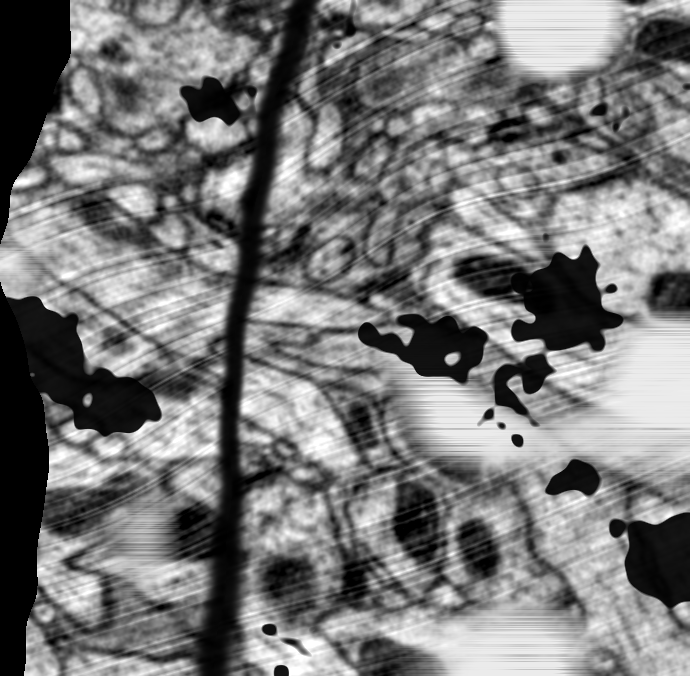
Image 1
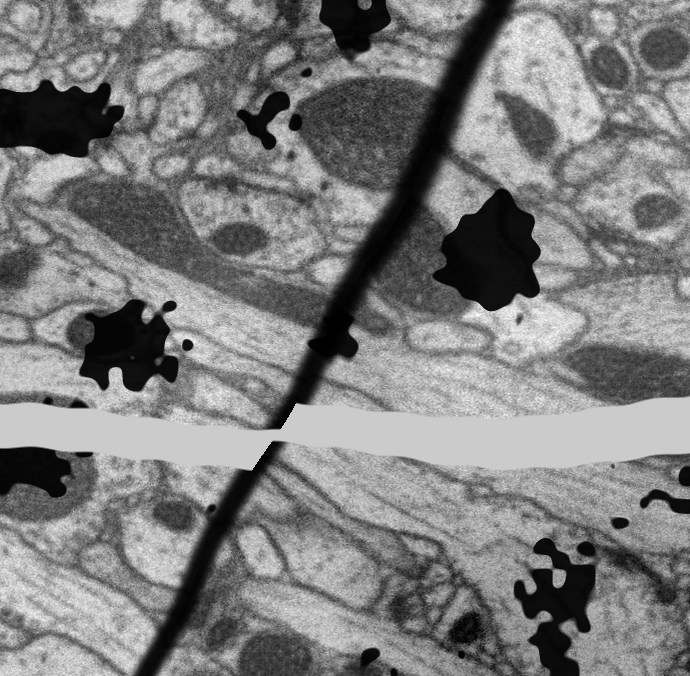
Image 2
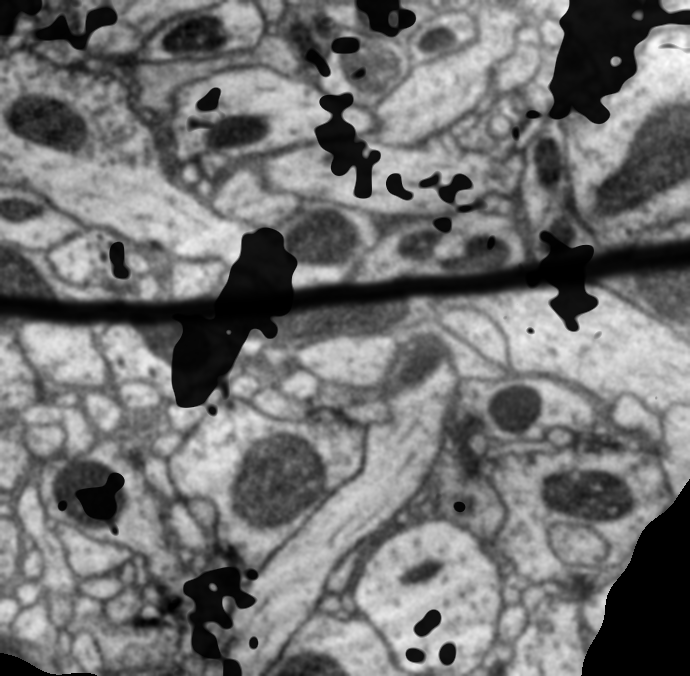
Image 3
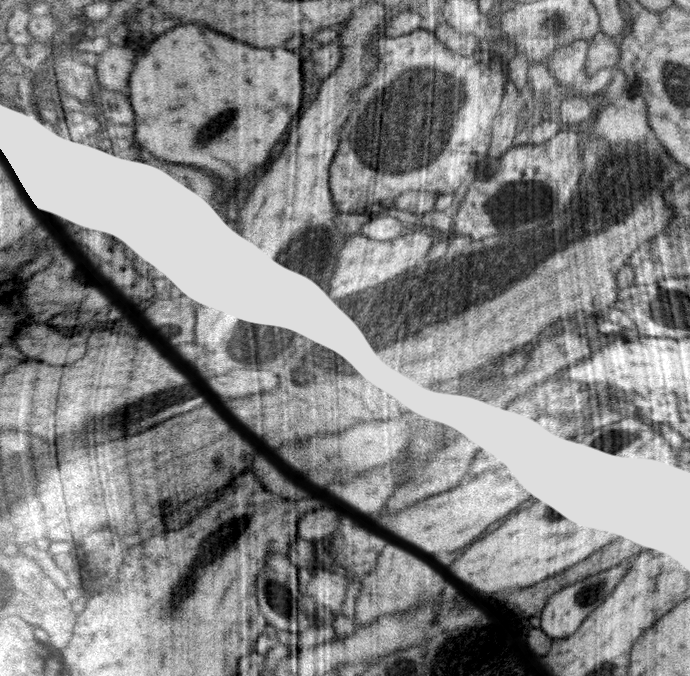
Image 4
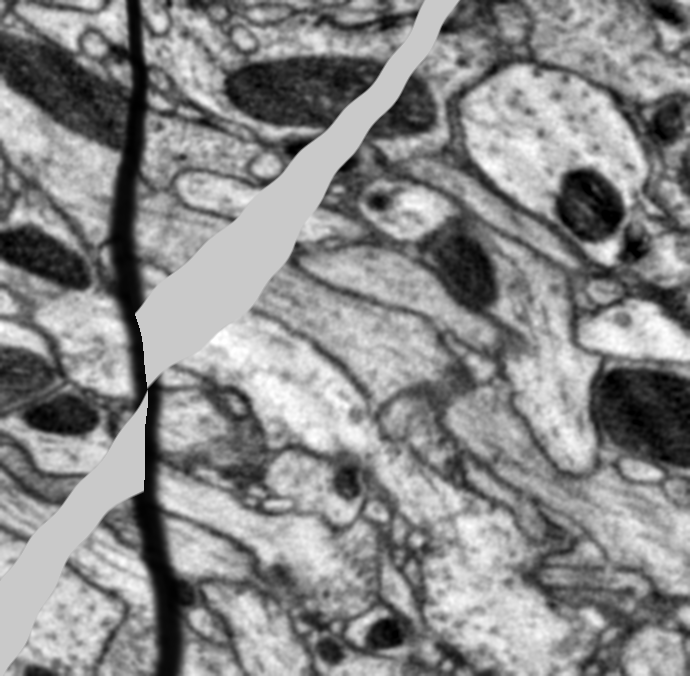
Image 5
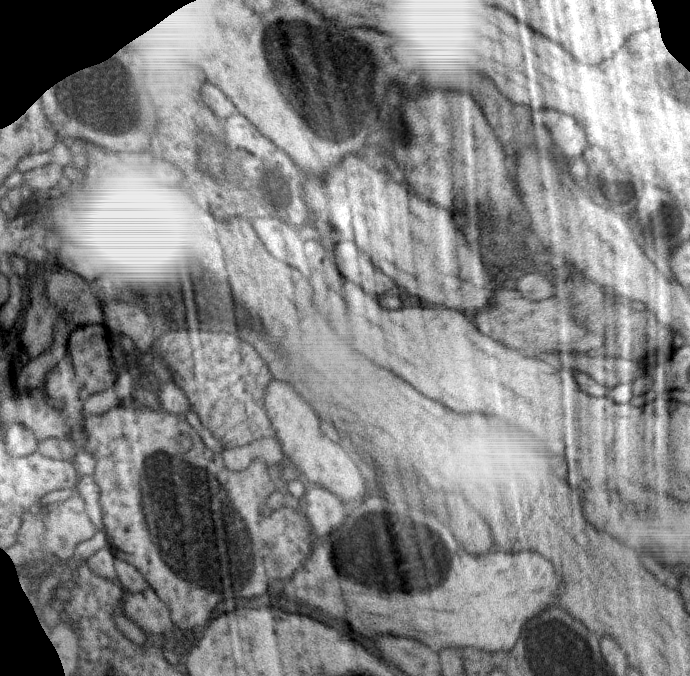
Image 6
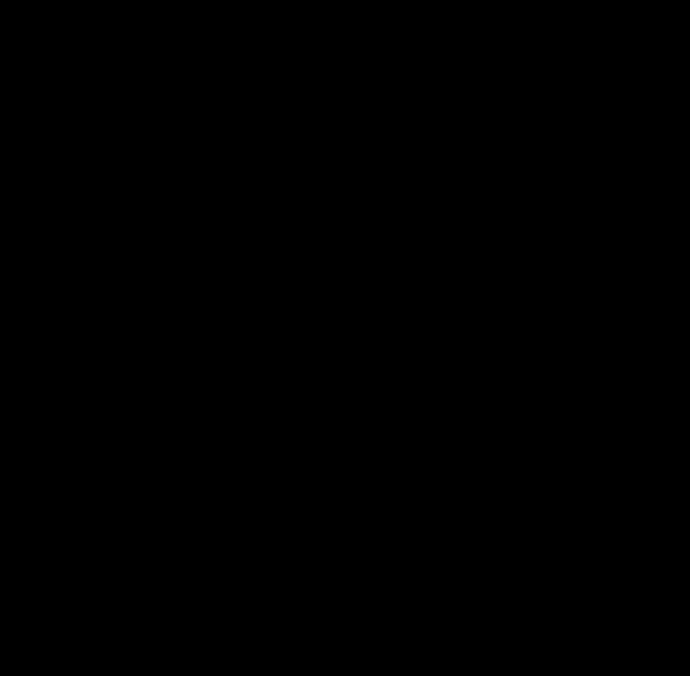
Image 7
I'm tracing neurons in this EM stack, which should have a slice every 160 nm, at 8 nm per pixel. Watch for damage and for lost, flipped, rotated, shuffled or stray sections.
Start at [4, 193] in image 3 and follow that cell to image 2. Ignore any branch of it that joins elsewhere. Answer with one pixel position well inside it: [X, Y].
[4, 327]

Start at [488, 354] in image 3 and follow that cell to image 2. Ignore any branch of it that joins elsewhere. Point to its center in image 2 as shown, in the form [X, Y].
[434, 336]

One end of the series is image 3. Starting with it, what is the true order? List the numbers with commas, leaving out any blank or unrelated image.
3, 4, 2, 6, 5, 1

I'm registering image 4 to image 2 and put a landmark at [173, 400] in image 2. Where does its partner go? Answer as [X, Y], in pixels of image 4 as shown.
[621, 377]

